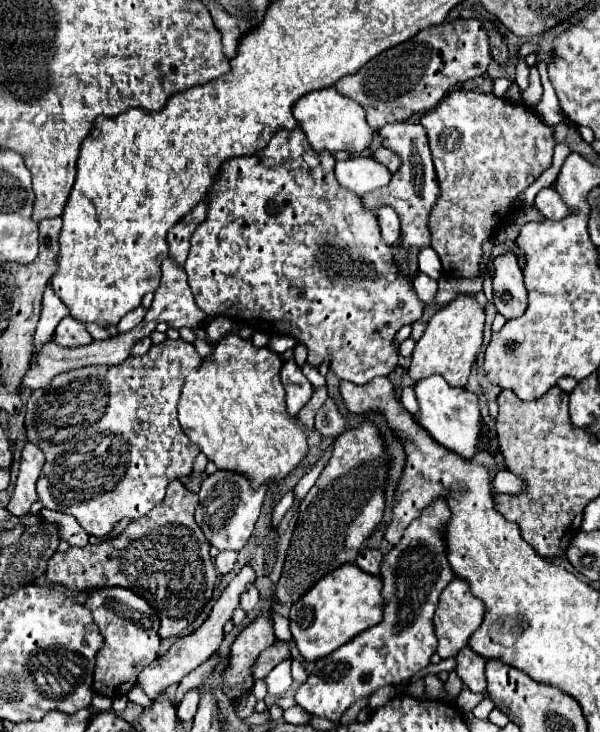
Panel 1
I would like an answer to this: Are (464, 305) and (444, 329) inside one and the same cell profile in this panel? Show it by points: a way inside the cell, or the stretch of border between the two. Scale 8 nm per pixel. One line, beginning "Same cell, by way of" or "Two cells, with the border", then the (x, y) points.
Same cell, by way of (459, 319)

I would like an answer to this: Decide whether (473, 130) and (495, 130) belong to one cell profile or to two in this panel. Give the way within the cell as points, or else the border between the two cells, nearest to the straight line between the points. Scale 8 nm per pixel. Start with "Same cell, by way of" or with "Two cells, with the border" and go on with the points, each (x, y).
Same cell, by way of (483, 124)

